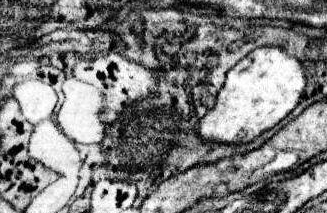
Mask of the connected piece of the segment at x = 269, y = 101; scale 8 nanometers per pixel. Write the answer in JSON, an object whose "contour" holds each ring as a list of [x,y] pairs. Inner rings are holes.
{"contour":[[[257,48],[227,72],[213,108],[199,122],[199,138],[217,144],[247,144],[279,124],[303,98],[307,86],[303,64],[283,48]]]}

